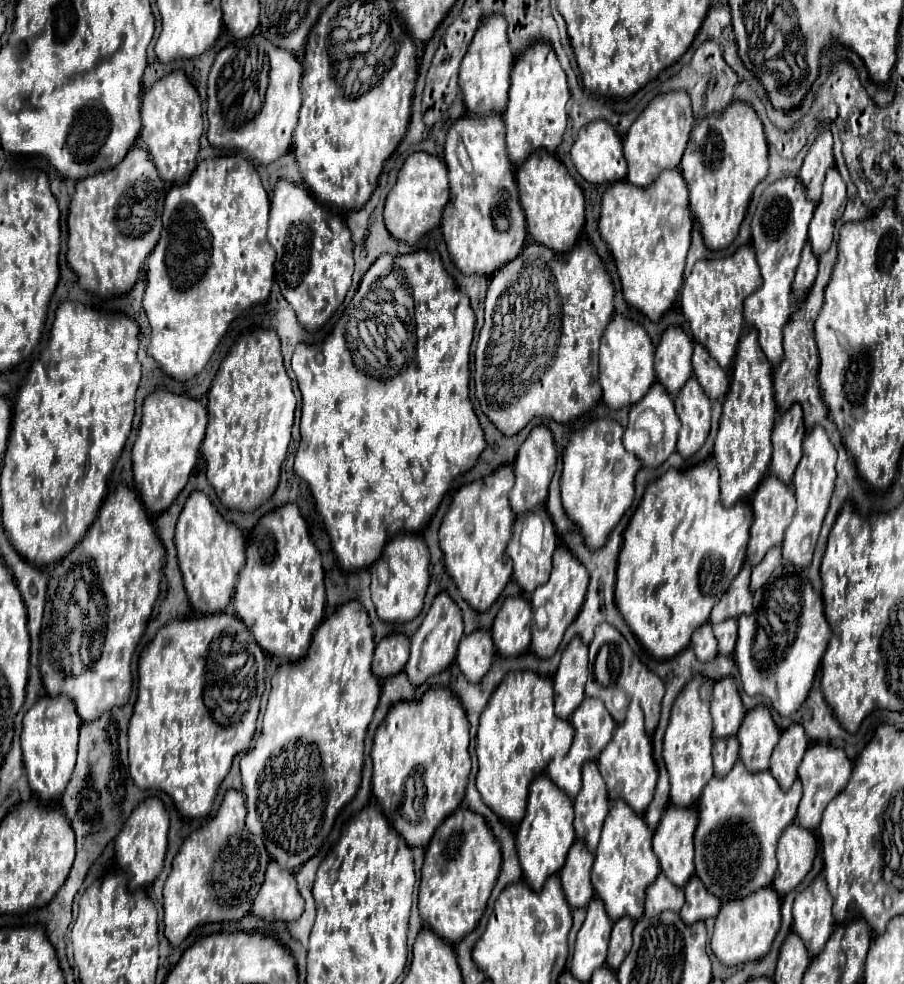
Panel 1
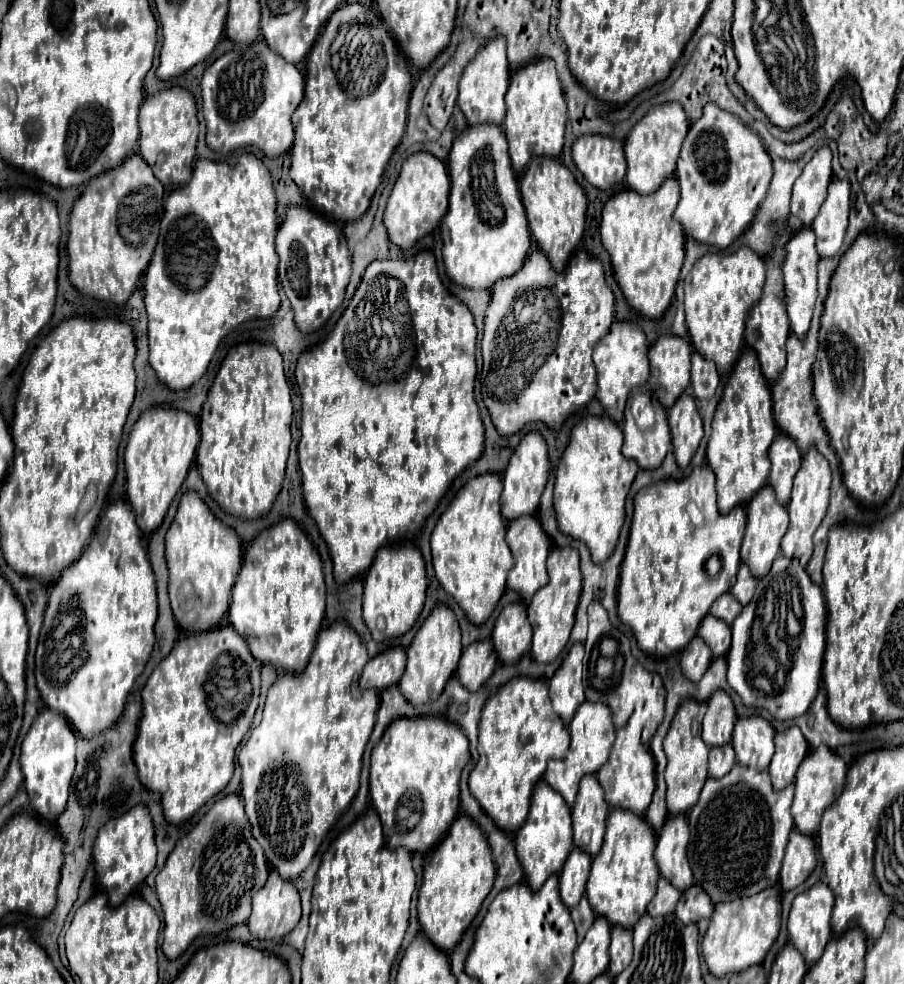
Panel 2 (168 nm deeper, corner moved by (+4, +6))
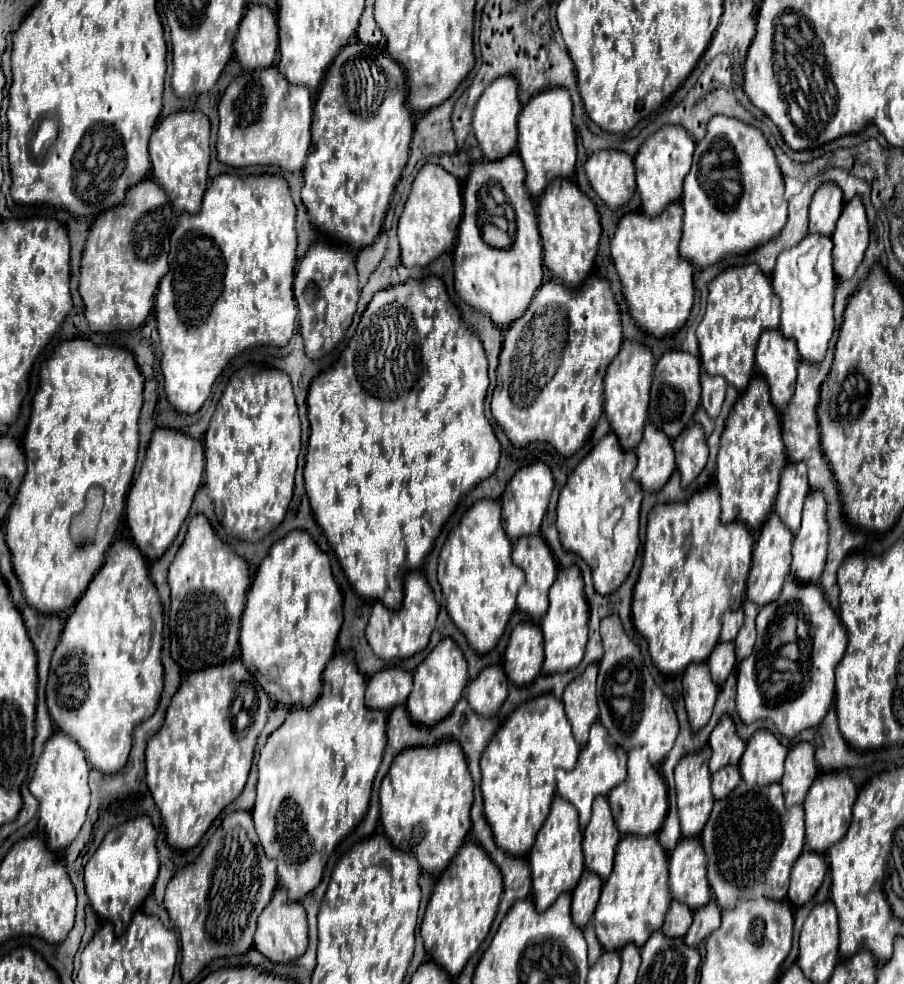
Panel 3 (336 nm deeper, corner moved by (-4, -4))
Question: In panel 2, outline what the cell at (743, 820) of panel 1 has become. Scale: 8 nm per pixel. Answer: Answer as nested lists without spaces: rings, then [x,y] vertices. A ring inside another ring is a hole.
[[[734,765],[722,779],[708,779],[700,799],[688,813],[690,845],[688,859],[694,881],[706,889],[714,903],[750,897],[778,883],[782,855],[794,821],[790,805],[794,785],[774,791],[770,773]]]

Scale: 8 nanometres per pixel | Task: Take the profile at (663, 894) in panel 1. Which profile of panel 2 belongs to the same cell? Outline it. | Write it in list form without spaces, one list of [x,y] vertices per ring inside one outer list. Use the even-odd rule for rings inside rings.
[[[660,877],[656,883],[656,895],[648,905],[648,913],[652,917],[674,913],[674,905],[678,903],[678,897],[680,897],[680,891],[674,889],[674,885],[670,885],[666,879]]]

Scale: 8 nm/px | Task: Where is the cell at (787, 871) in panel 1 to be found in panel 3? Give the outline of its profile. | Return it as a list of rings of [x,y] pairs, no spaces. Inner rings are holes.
[[[804,851],[792,867],[790,875],[790,891],[788,899],[794,907],[806,905],[816,891],[820,889],[826,875],[826,861],[822,855],[814,855],[812,851]]]

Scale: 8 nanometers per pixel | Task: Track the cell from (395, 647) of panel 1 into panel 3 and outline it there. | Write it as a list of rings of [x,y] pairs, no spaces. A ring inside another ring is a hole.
[[[392,667],[382,669],[368,681],[366,691],[366,707],[376,711],[390,711],[406,703],[412,691],[412,673]]]

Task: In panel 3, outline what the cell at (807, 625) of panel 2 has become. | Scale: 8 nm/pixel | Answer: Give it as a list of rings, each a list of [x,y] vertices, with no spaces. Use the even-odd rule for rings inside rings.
[[[786,579],[778,603],[770,607],[762,607],[756,617],[758,639],[754,651],[738,665],[738,697],[736,709],[744,725],[750,725],[760,719],[770,719],[778,727],[778,731],[794,739],[806,729],[812,729],[822,723],[826,717],[832,699],[834,699],[834,671],[840,659],[846,653],[848,633],[840,617],[832,611],[824,593],[818,591],[818,585],[796,583],[794,579]]]

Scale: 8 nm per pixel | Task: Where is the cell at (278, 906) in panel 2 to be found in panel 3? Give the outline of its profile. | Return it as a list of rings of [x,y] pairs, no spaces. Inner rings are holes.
[[[282,887],[276,889],[272,903],[258,917],[258,929],[254,937],[254,947],[272,963],[290,963],[302,957],[308,949],[308,927],[306,927],[306,911],[300,903],[290,903],[286,899],[286,891]]]

